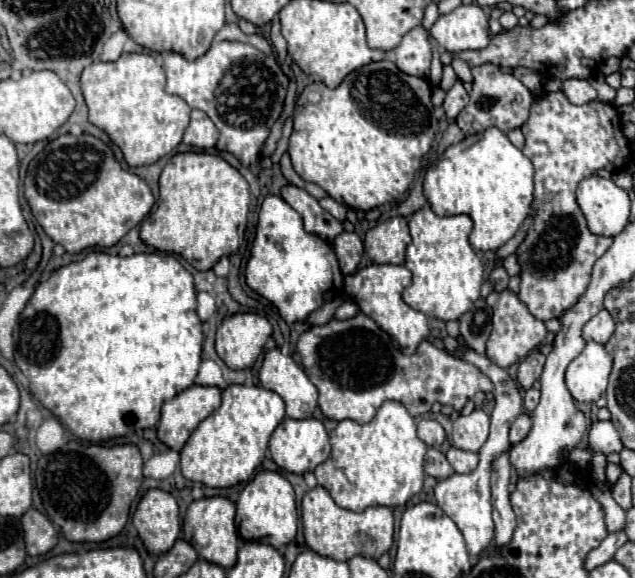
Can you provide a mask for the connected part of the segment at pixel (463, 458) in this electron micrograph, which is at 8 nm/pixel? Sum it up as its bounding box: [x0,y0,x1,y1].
[447,446,479,474]

